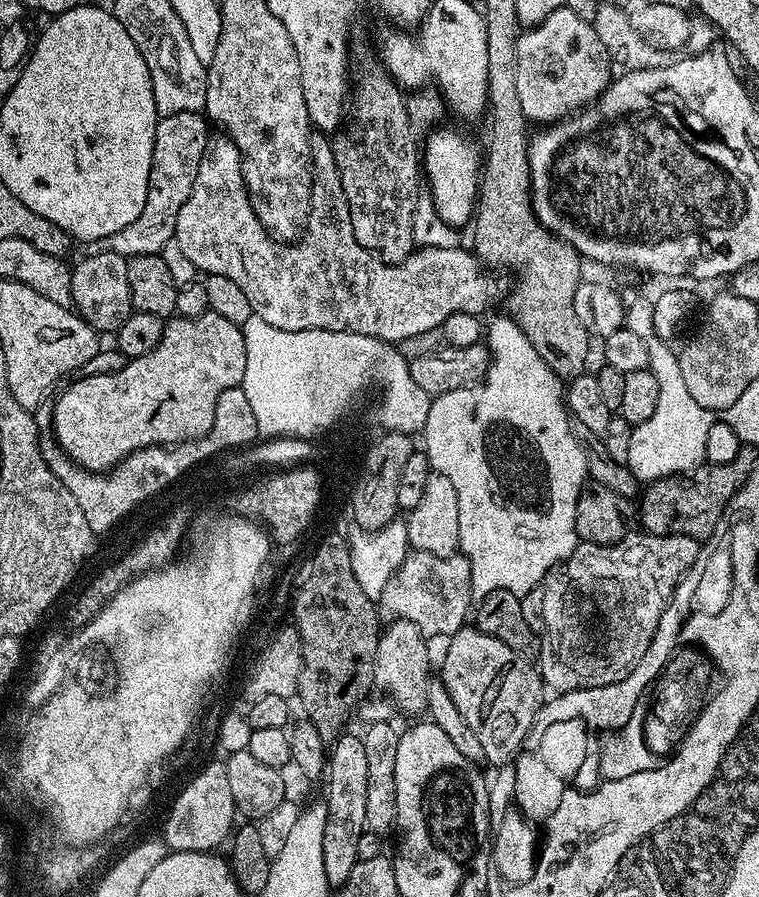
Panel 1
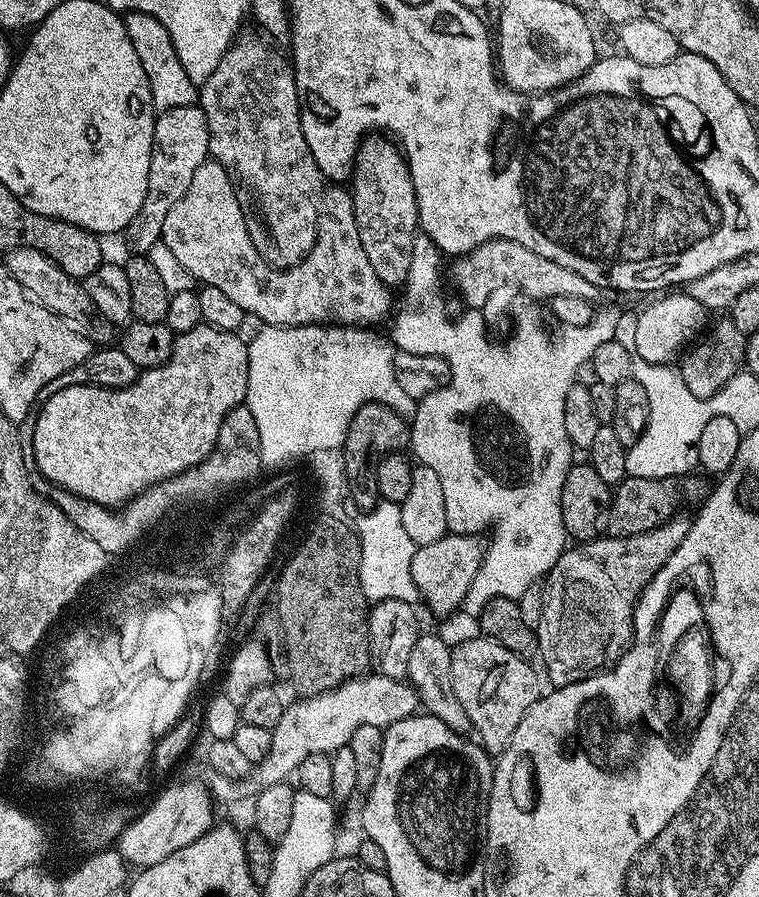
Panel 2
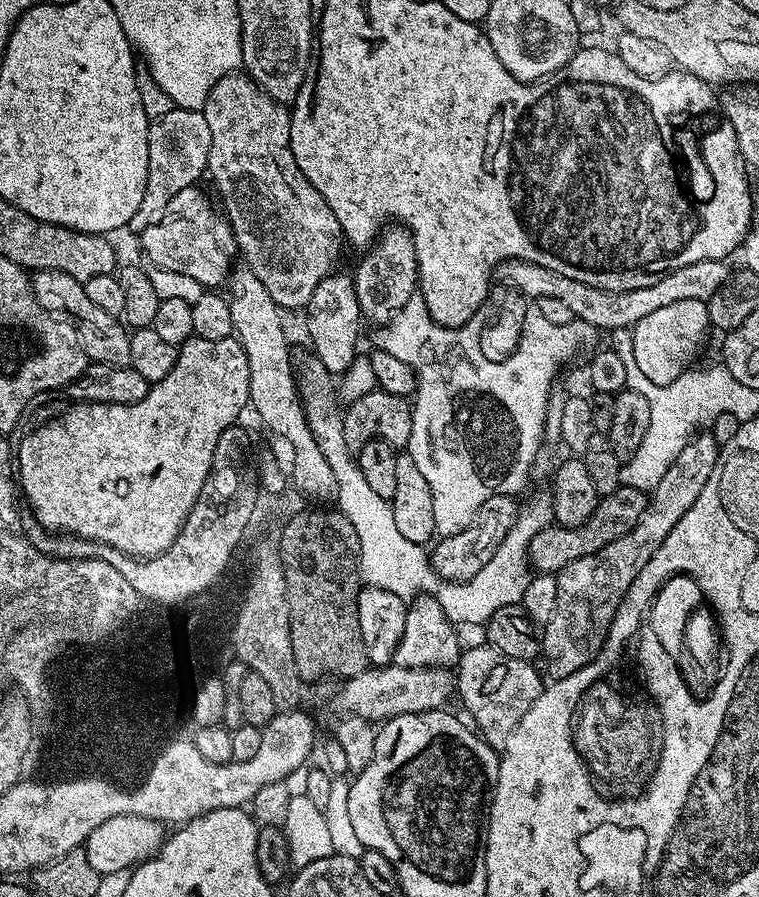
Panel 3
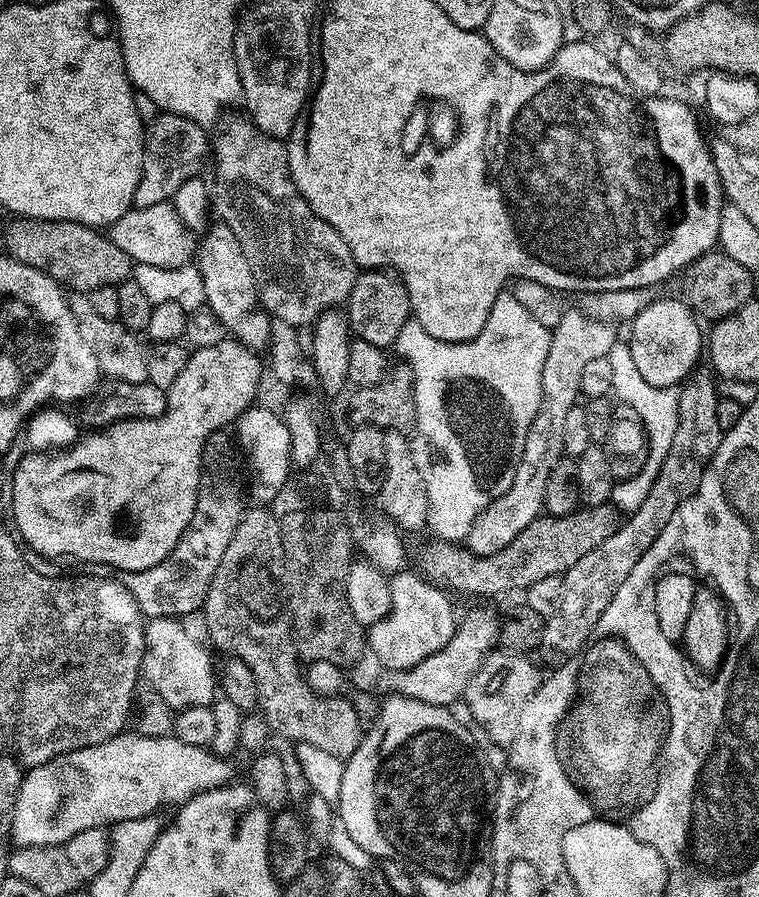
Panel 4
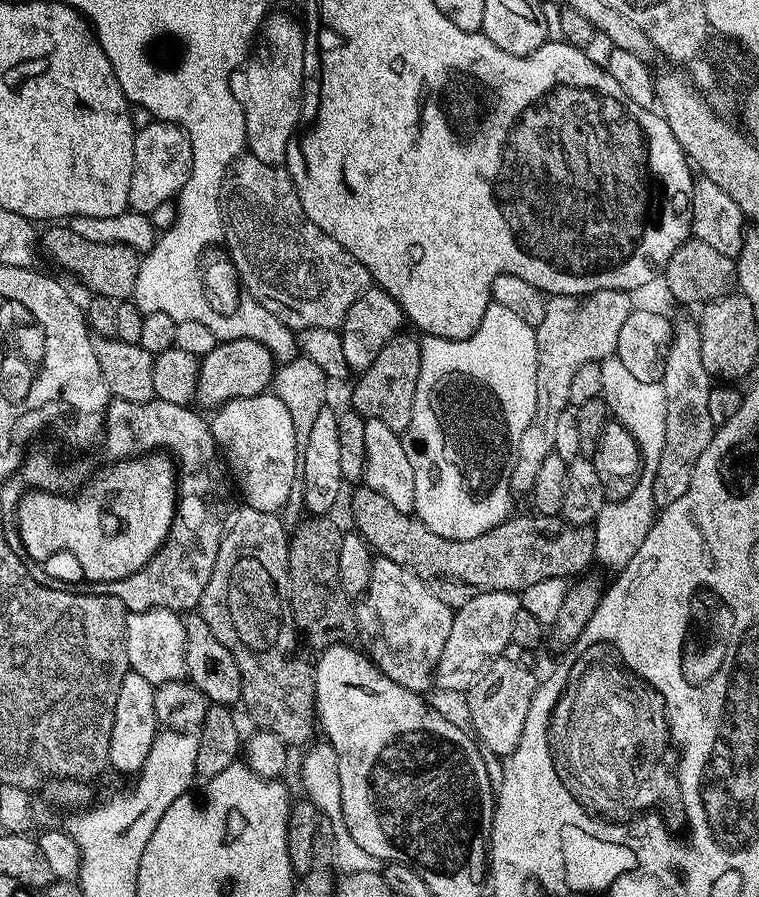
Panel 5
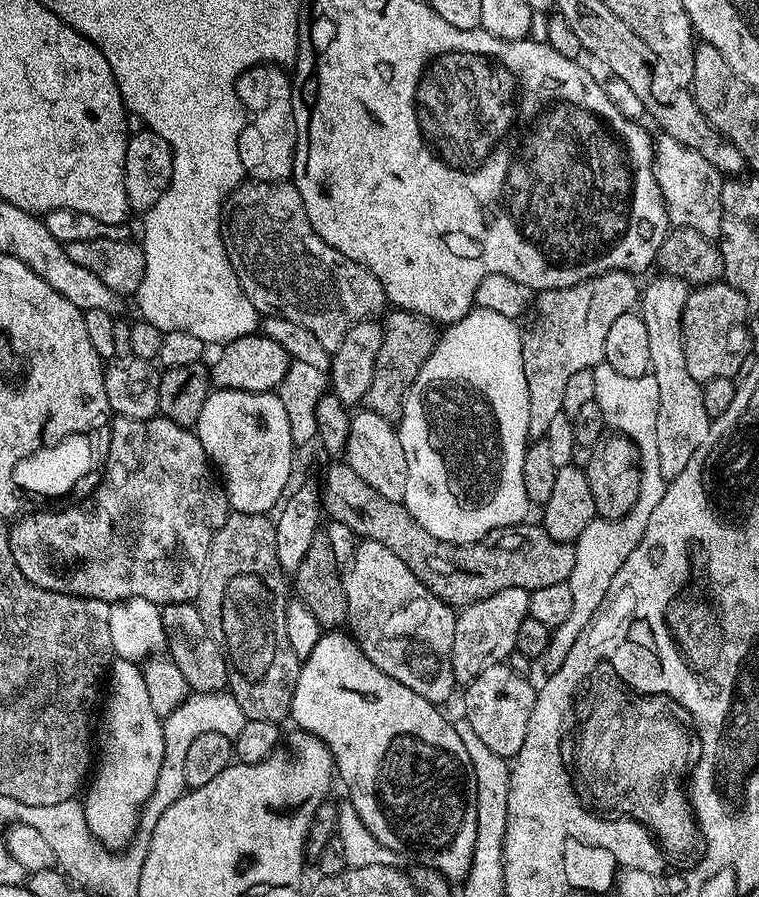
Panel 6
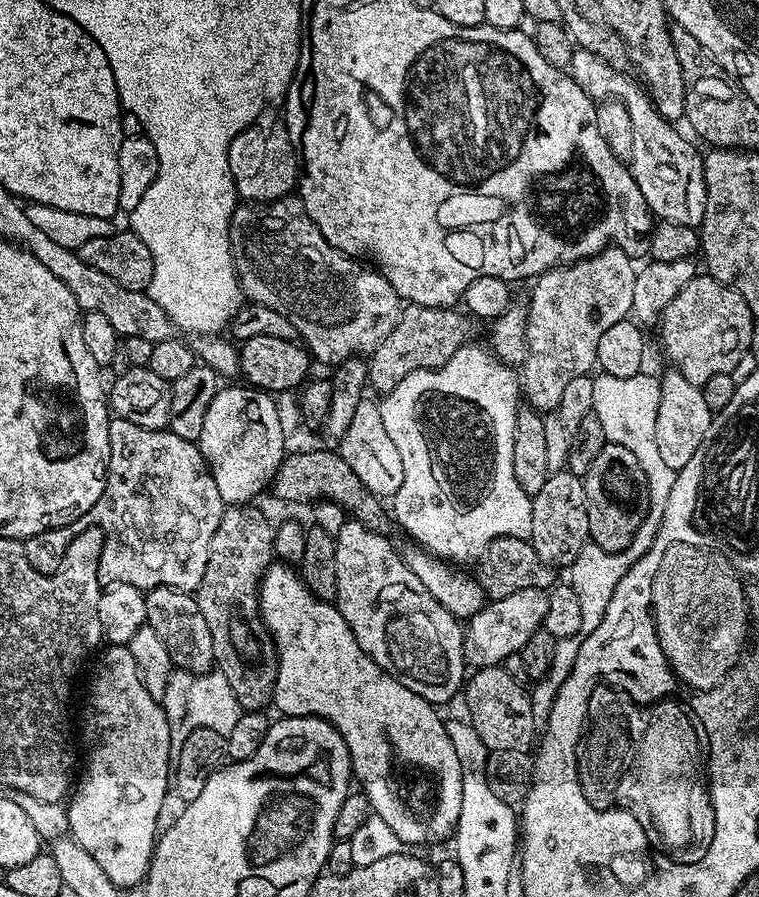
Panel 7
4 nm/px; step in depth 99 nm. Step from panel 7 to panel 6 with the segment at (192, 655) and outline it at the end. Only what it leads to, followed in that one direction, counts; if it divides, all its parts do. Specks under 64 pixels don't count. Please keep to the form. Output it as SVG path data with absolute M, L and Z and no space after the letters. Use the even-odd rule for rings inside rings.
M195 603L165 604L162 608L162 624L164 626L164 639L166 641L167 655L171 656L174 666L182 670L182 678L186 678L192 692L223 692L228 687L228 663L224 652L218 642L210 634L206 622L202 622L202 614Z

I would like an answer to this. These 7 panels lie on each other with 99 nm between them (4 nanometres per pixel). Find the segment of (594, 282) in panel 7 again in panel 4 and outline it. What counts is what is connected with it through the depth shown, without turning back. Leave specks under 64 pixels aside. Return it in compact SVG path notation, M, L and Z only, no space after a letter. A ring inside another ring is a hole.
M579 310L565 311L558 326L551 329L550 350L542 366L538 414L534 414L534 422L530 422L530 430L526 430L526 446L522 450L522 458L518 458L510 490L494 498L494 502L478 514L468 531L466 546L475 556L496 554L498 550L510 546L510 542L514 542L514 538L518 538L518 534L522 534L522 530L526 530L526 526L544 512L546 482L550 482L550 470L554 470L559 460L565 459L562 442L566 438L566 414L577 407L586 362L607 356L618 340L616 332L613 325L598 322Z

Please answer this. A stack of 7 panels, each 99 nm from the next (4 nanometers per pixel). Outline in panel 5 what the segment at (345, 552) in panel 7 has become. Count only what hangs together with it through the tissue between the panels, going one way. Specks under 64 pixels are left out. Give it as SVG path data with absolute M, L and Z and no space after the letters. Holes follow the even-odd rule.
M377 555L372 561L370 582L355 610L358 640L368 659L380 667L386 678L398 682L398 686L411 692L427 693L427 688L433 687L446 638L450 638L453 609L442 602L442 598L434 598L409 568Z

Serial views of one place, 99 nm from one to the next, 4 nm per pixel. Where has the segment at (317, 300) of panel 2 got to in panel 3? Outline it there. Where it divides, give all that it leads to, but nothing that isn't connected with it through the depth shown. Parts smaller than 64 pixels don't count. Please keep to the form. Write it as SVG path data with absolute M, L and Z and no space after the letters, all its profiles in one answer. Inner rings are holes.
M193 186L174 194L166 206L162 206L160 213L138 234L138 240L148 255L147 263L165 268L168 271L177 271L181 278L187 278L198 282L205 289L216 290L229 279L233 271L232 259L237 259L238 249L236 235L232 233L232 227L227 219L219 211L212 209L212 204L199 192L199 187Z

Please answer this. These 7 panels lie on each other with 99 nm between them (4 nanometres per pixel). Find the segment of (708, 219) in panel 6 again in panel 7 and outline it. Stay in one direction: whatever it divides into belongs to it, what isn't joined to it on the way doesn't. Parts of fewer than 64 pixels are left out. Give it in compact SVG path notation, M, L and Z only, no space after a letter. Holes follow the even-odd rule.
M576 48L570 65L570 75L593 101L605 98L619 100L630 114L630 126L634 130L634 142L630 149L630 171L642 198L646 198L649 213L657 221L690 226L699 229L706 214L706 174L704 156L682 133L673 121L666 119L652 103L652 97L639 83L635 84L615 64L607 64L598 54Z

